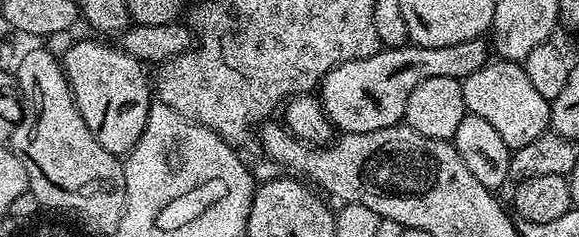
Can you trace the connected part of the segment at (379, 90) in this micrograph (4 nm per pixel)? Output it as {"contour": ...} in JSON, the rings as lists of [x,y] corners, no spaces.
{"contour":[[[485,38],[439,47],[387,47],[363,59],[337,63],[322,79],[320,102],[330,122],[339,132],[347,135],[397,127],[403,122],[412,89],[416,89],[420,81],[428,81],[428,77],[452,77],[459,81],[467,79],[485,65],[491,55]]]}

